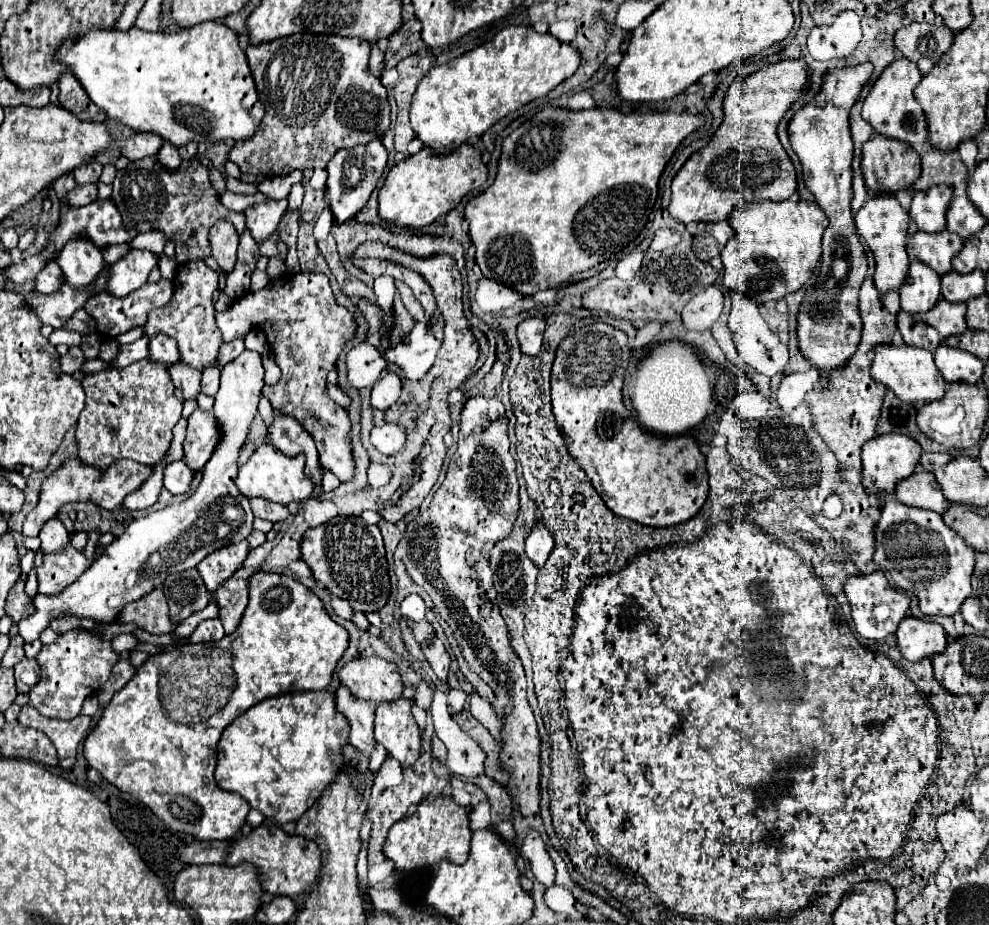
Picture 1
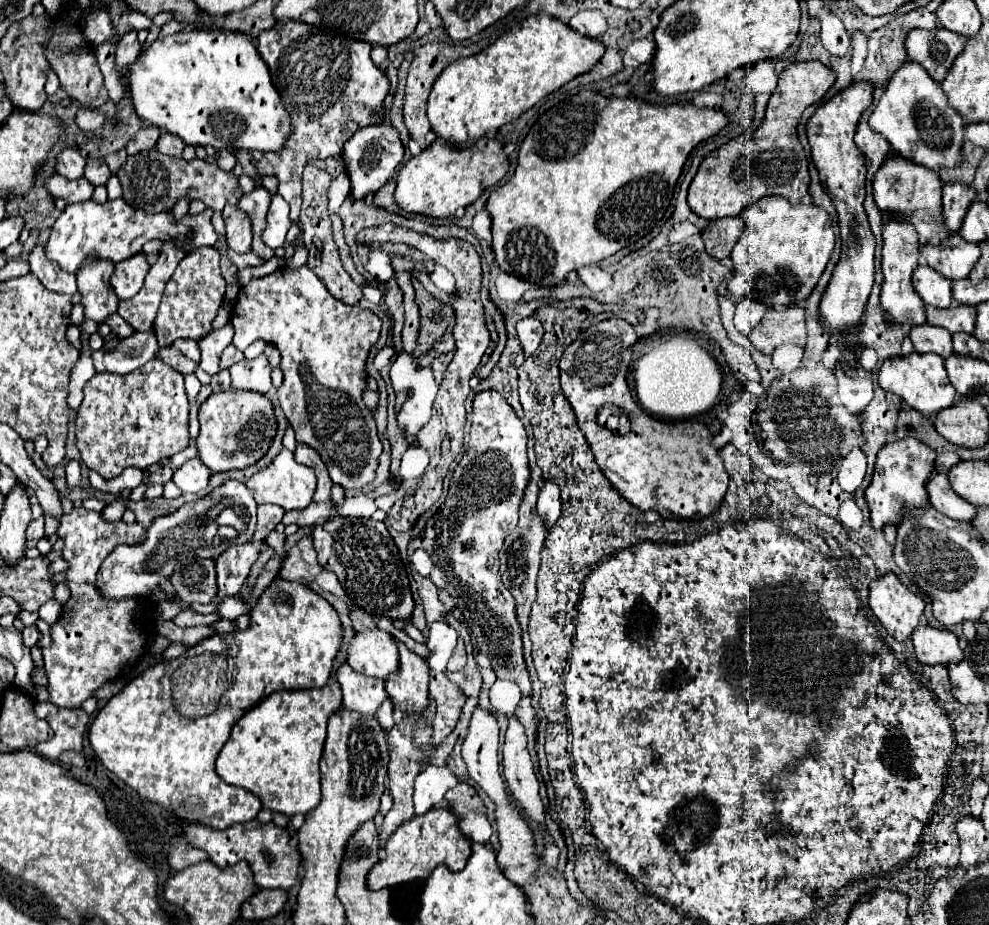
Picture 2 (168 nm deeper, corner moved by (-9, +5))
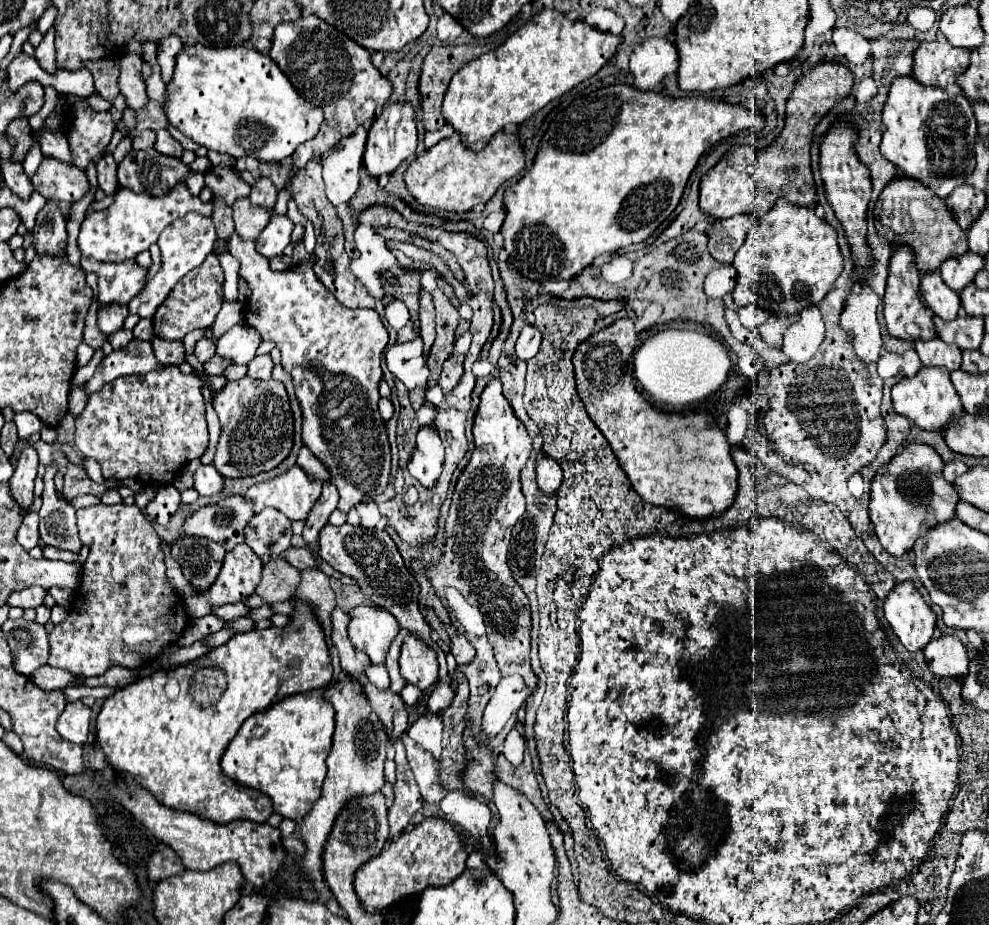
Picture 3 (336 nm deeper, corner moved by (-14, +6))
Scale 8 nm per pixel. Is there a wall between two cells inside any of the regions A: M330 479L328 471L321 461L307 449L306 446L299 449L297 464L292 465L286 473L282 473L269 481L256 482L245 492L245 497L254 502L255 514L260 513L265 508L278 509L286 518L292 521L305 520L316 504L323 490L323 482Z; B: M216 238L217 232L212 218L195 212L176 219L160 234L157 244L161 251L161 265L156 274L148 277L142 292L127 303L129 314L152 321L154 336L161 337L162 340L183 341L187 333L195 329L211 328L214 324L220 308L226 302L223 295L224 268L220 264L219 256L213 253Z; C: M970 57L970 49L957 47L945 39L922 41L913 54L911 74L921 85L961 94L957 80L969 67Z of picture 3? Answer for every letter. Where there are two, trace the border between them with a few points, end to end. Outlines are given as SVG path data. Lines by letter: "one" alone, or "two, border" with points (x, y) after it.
A: two, border (297, 464), (300, 464), (312, 476), (323, 481)
B: two, border (212, 253), (192, 268), (171, 289), (153, 313), (151, 320)
C: one

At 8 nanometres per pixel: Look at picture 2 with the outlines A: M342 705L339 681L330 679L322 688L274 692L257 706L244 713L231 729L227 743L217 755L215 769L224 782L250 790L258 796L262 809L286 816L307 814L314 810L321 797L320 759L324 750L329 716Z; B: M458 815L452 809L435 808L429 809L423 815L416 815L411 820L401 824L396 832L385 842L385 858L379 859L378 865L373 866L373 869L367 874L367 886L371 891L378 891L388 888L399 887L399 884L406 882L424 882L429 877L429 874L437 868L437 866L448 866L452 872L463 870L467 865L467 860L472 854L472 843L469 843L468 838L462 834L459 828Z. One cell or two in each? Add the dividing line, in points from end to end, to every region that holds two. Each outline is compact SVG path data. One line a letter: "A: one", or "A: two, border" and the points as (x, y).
A: one
B: one

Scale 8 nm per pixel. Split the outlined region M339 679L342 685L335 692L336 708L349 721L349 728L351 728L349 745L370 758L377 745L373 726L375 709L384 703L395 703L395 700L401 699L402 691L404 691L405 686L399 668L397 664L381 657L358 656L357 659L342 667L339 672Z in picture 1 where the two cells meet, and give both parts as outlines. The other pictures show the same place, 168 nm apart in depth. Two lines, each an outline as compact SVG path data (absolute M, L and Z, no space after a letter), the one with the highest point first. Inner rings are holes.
M358 656L350 661L340 670L339 679L355 700L374 706L395 703L401 699L405 687L397 664L374 656Z
M343 686L335 693L336 708L348 719L351 728L349 745L370 758L377 745L373 726L377 706L367 701L355 700L350 690Z

